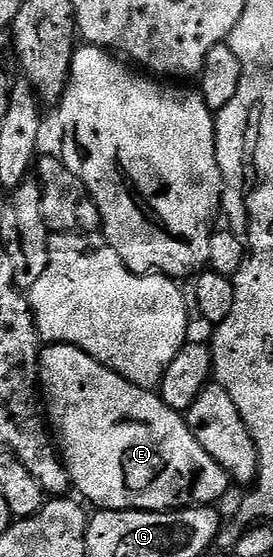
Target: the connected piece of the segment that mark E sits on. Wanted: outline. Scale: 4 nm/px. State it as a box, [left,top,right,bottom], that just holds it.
[39,342,233,510]

